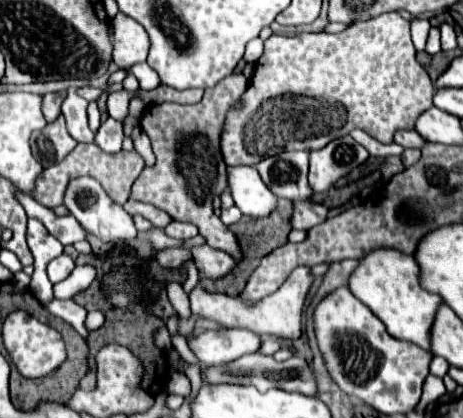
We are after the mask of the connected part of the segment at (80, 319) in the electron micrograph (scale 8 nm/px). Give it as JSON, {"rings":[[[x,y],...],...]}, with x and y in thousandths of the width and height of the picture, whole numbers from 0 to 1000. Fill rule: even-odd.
{"rings":[[[117,715],[117,725],[108,725],[108,734],[99,734],[117,758],[130,758],[138,763],[143,773],[151,773],[177,806],[190,801],[190,792],[181,787],[181,763],[186,763],[186,739],[173,734],[168,725],[160,725],[156,715],[147,720],[130,720],[130,715]]]}

